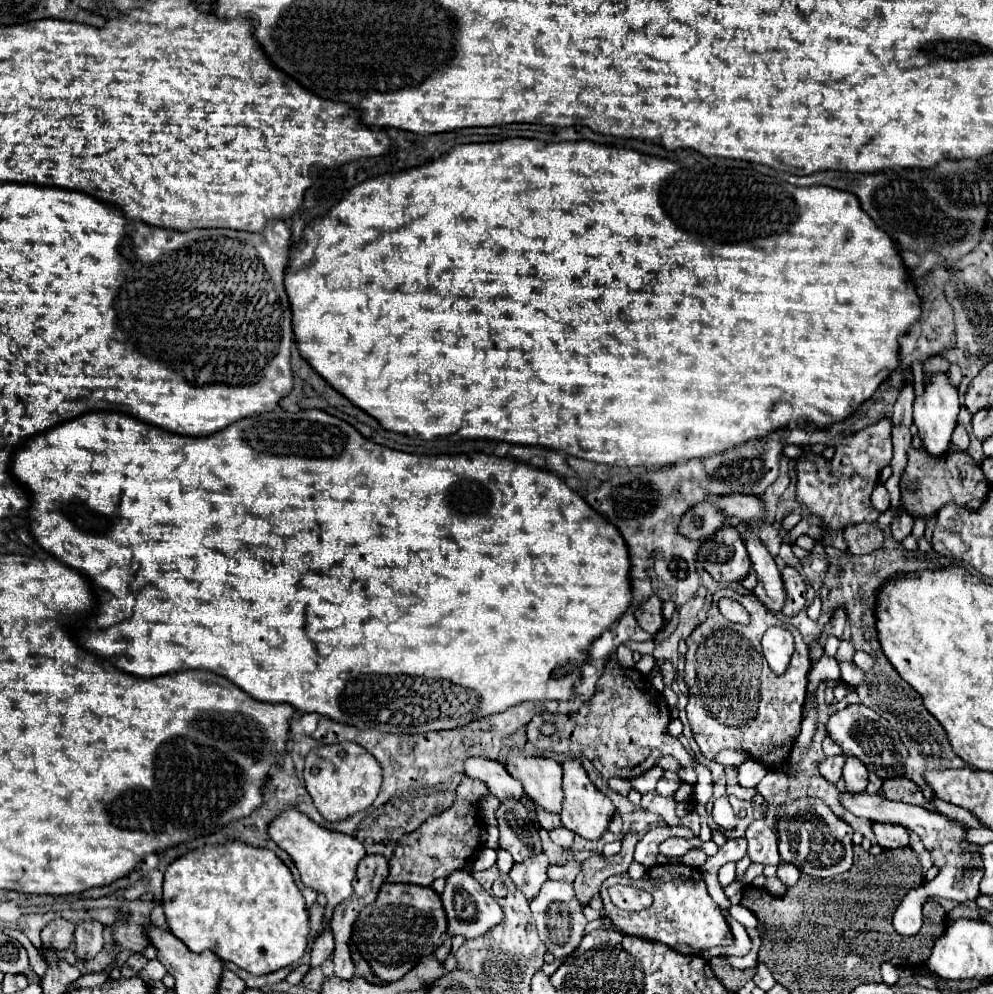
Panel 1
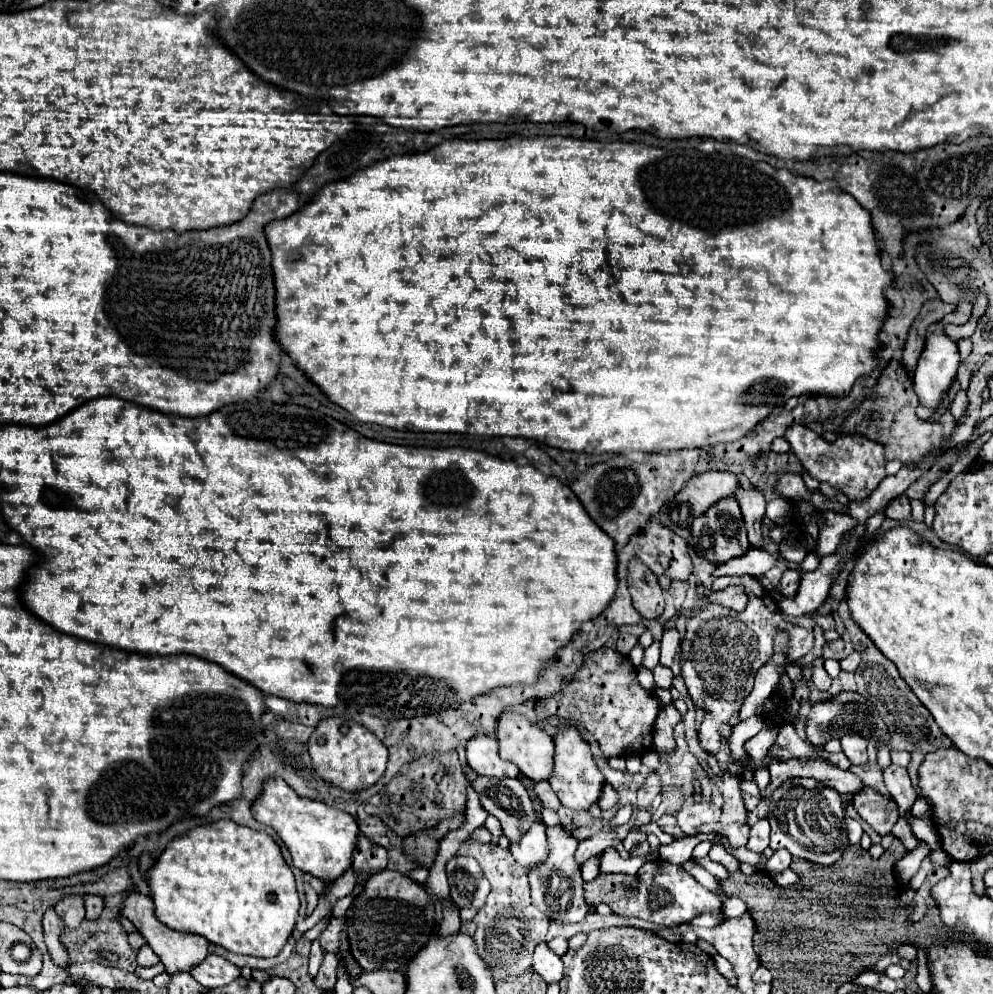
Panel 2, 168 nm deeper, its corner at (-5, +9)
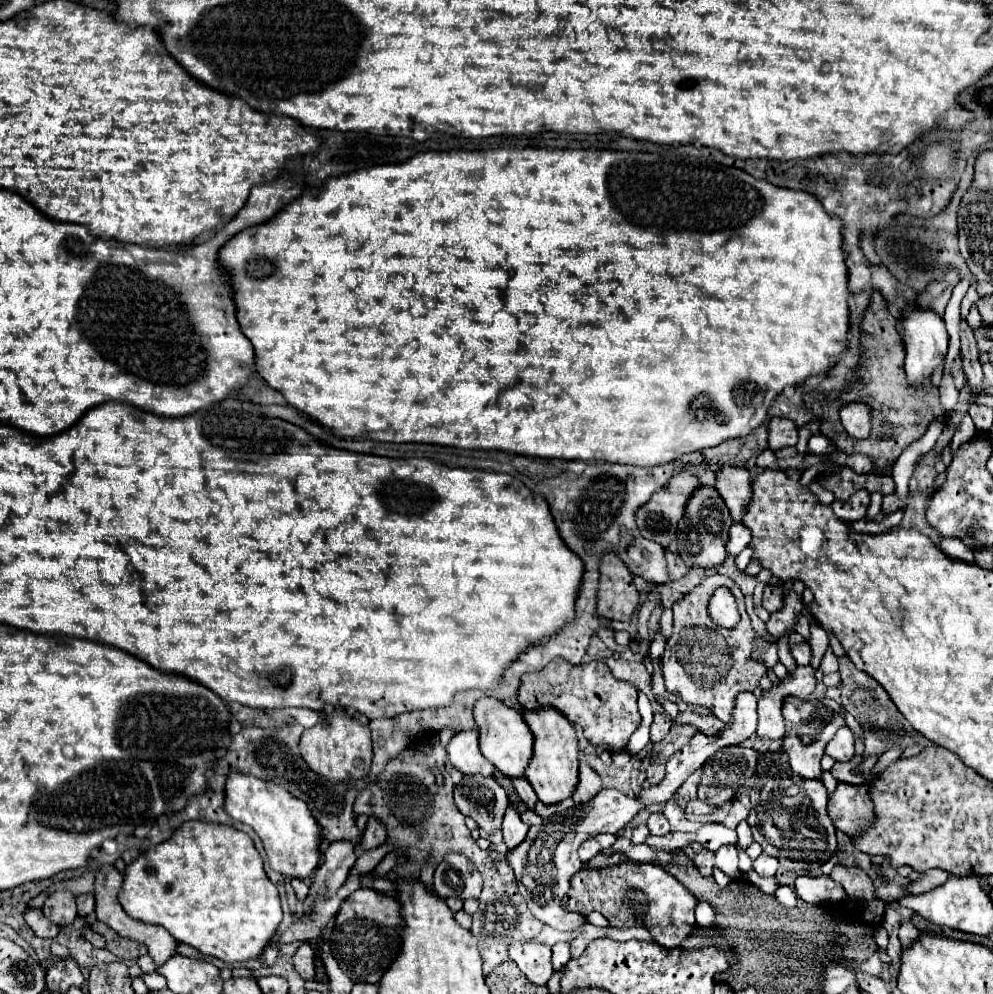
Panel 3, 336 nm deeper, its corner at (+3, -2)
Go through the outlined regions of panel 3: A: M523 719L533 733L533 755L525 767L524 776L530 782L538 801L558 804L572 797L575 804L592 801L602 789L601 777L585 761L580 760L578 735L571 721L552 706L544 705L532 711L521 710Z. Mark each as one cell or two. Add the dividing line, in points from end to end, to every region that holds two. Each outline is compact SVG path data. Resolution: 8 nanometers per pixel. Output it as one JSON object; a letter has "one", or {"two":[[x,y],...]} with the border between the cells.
{"A":{"two":[[580,760],[578,762],[578,779],[572,796]]}}

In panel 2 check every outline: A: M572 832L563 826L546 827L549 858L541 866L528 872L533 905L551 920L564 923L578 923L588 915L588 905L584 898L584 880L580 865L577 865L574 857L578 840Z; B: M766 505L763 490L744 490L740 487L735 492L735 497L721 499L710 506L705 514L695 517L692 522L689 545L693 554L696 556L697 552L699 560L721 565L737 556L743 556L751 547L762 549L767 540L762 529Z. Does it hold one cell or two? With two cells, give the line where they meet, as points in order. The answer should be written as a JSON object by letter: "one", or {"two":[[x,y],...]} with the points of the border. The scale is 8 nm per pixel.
{"A":"one","B":{"two":[[735,497],[734,499],[738,503],[742,515],[747,539],[752,546]]}}

